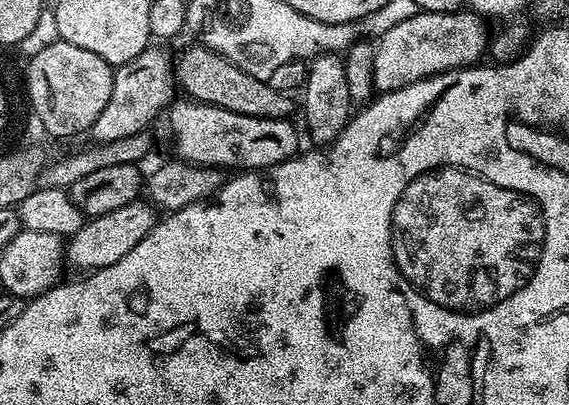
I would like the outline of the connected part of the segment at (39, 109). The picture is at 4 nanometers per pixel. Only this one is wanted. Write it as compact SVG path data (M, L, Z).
M59 39L47 50L39 50L39 54L28 57L29 73L25 80L29 92L31 112L41 119L41 124L53 136L77 136L80 132L88 133L92 129L95 118L103 114L103 106L107 106L107 98L111 98L114 65L108 64L99 54L91 54L91 50L83 50L80 46L71 46L71 42Z

